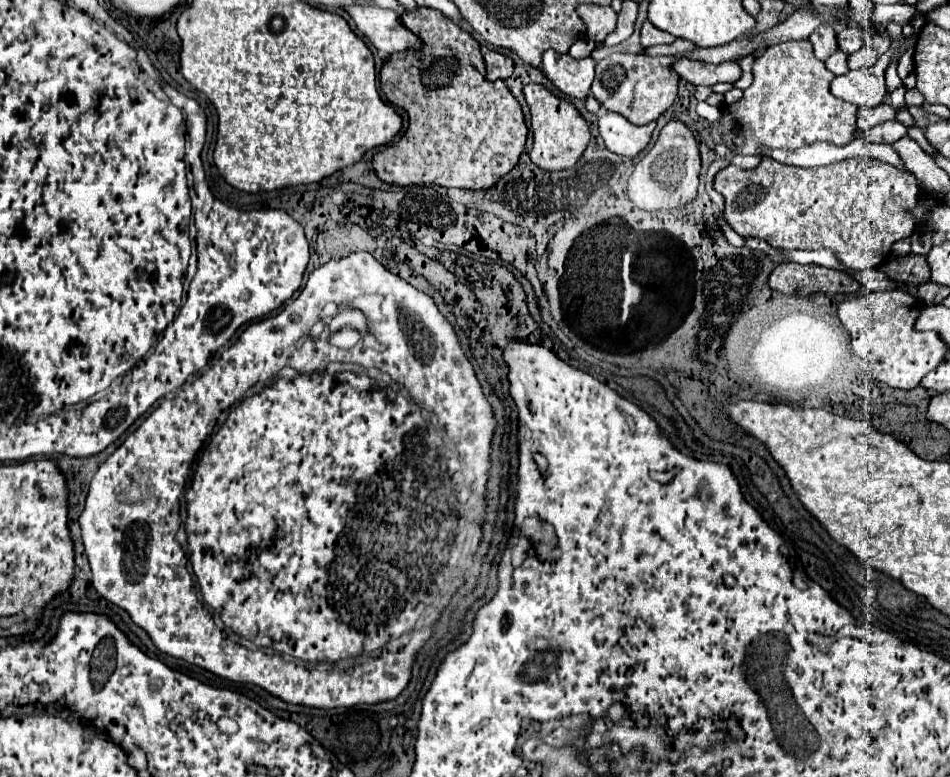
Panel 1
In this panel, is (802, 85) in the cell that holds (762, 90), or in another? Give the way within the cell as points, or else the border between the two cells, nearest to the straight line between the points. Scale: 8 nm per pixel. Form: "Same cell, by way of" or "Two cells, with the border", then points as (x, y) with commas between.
Same cell, by way of (782, 90)

